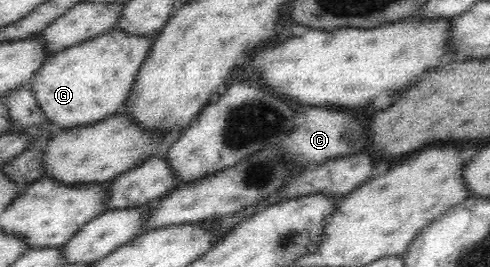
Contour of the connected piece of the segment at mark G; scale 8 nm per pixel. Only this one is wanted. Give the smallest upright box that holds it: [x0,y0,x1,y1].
[27,29,153,128]

